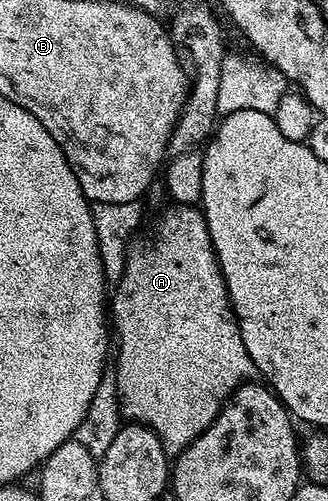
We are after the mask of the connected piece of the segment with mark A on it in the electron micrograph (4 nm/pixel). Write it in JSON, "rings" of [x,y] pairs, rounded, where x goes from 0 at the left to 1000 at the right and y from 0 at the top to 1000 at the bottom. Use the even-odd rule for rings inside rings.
{"rings":[[[527,407],[518,423],[479,447],[479,457],[466,463],[457,479],[442,479],[433,487],[409,485],[390,499],[384,515],[381,545],[351,567],[357,585],[338,591],[338,655],[351,665],[351,737],[357,743],[357,782],[372,832],[384,840],[409,846],[433,846],[460,856],[491,884],[503,890],[503,900],[518,912],[537,914],[655,834],[674,824],[674,814],[695,798],[701,786],[732,768],[756,766],[787,749],[777,723],[765,723],[765,707],[753,707],[753,691],[741,691],[735,655],[723,647],[723,635],[710,627],[710,609],[698,605],[698,581],[686,569],[686,557],[674,545],[674,533],[662,521],[662,509],[643,483],[643,467],[631,459],[625,425],[610,413],[585,407]]]}

